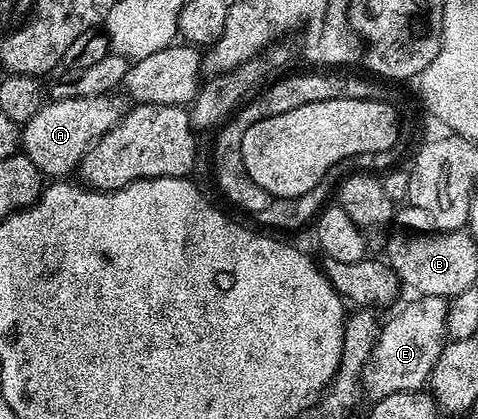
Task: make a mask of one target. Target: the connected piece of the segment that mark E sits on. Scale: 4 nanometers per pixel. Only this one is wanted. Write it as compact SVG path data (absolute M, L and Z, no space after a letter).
M421 295L414 298L392 319L383 322L378 342L370 360L362 369L361 390L377 401L388 395L420 391L427 386L432 369L439 361L440 353L448 342L447 313L449 300L440 295Z

